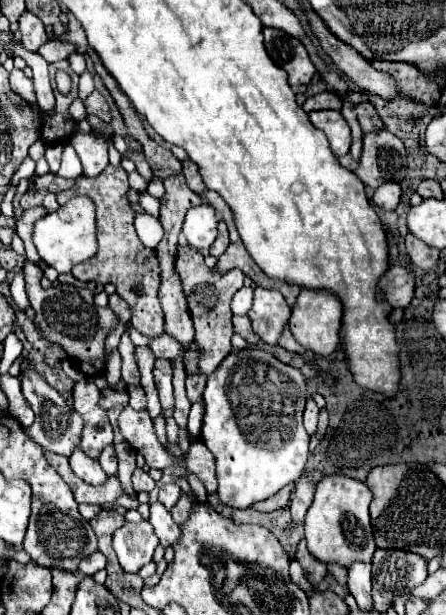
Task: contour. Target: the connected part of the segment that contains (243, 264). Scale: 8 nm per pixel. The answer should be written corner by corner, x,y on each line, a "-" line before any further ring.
224,219
224,221
226,221
228,231
230,231
230,245
228,245
226,253
218,259
214,271
216,271
218,275
222,275
222,273
228,273
230,269
240,269
240,271
242,271
246,277
250,277
256,285
260,285
260,287
264,287
264,289
274,289
274,281
268,281
268,277
266,277
266,279
260,279
260,275
258,275
260,269
258,269
258,265
250,259
248,251
244,249
242,239
240,239
240,235
238,235
238,231
236,231
234,219

